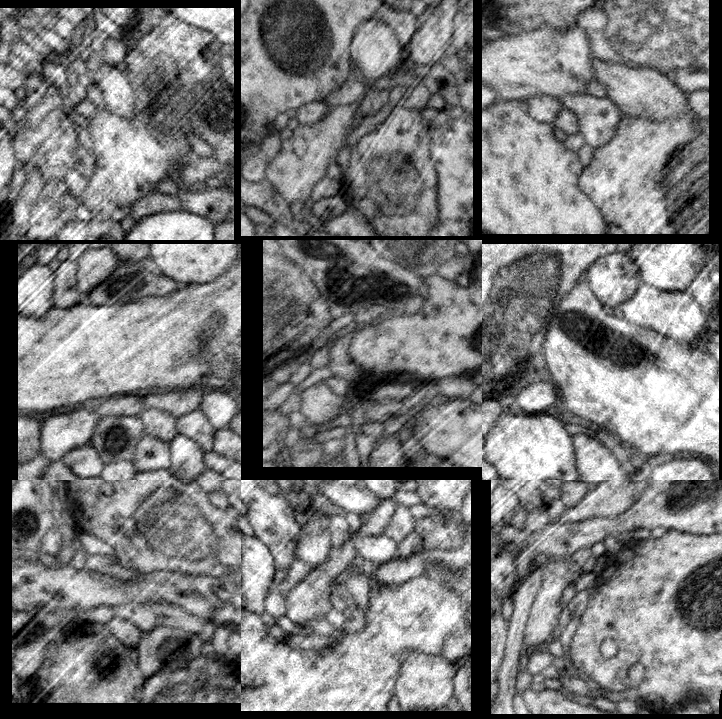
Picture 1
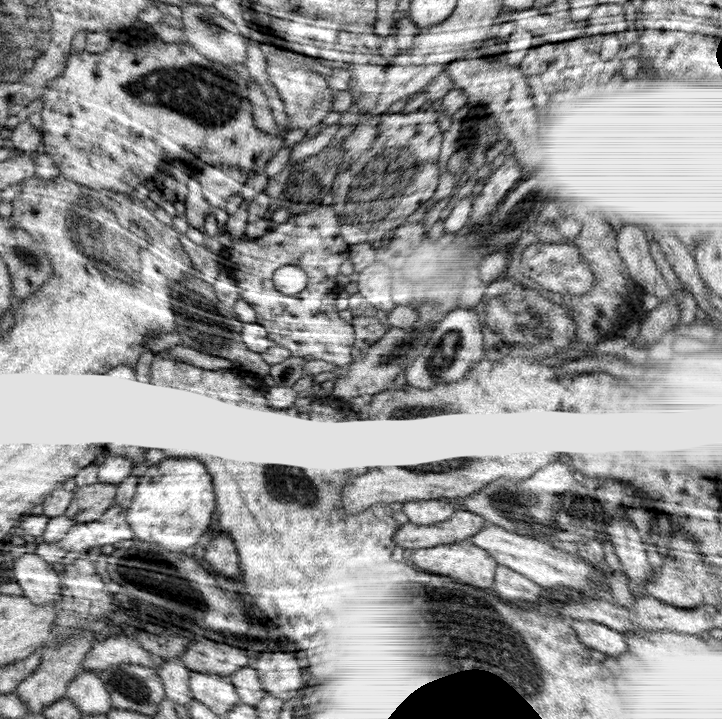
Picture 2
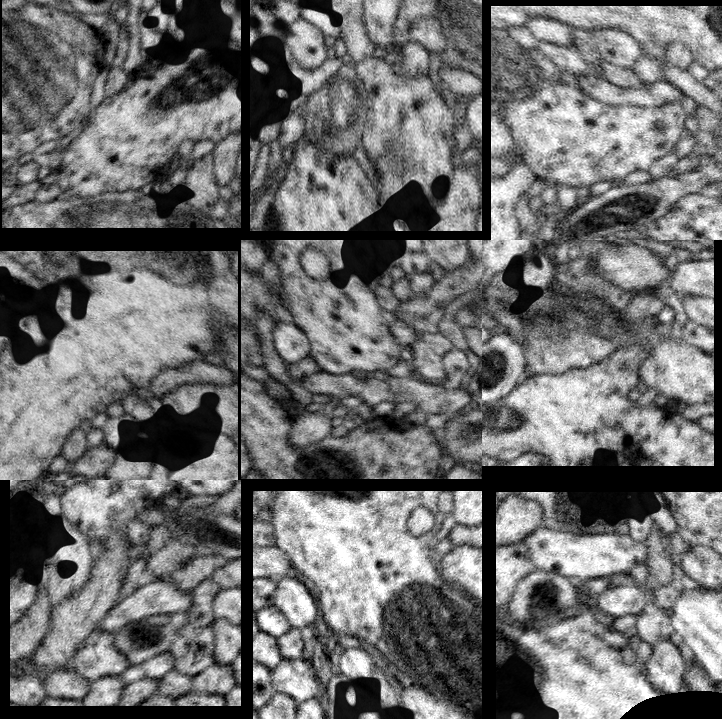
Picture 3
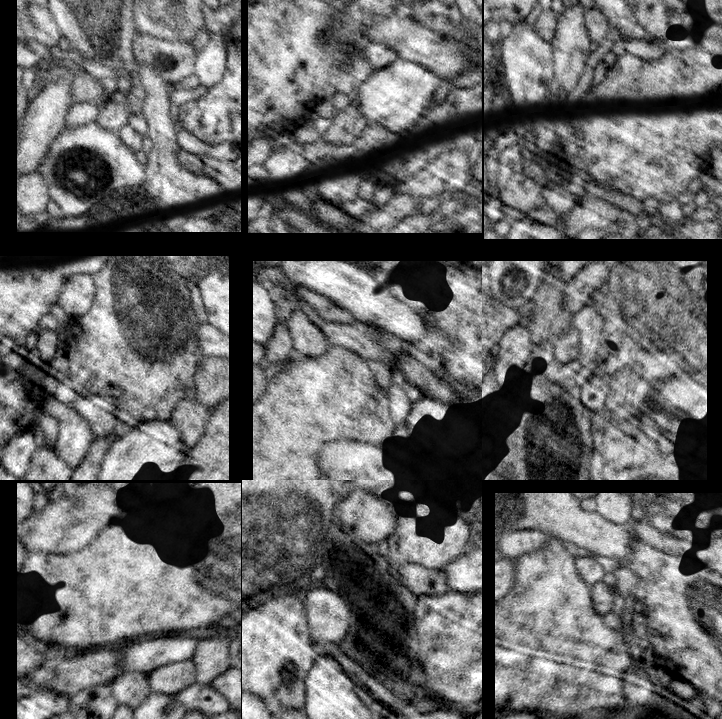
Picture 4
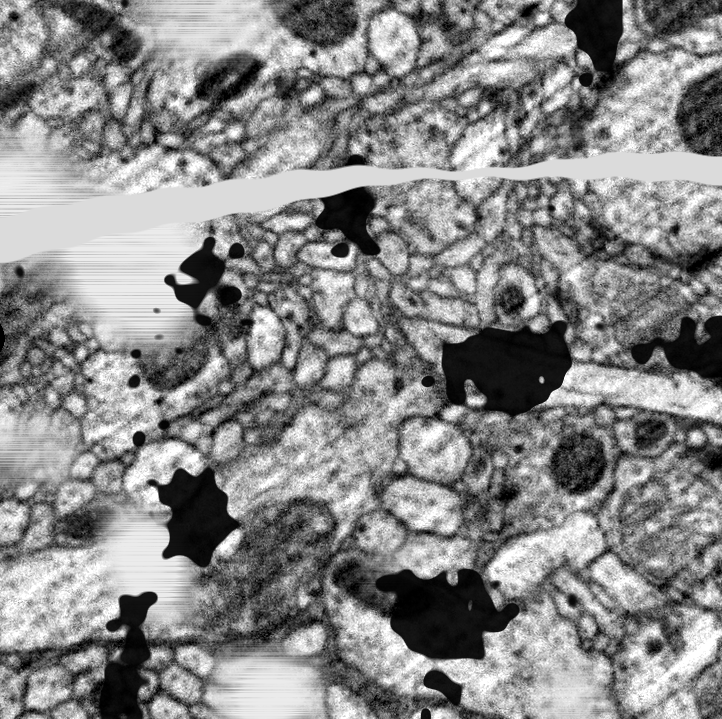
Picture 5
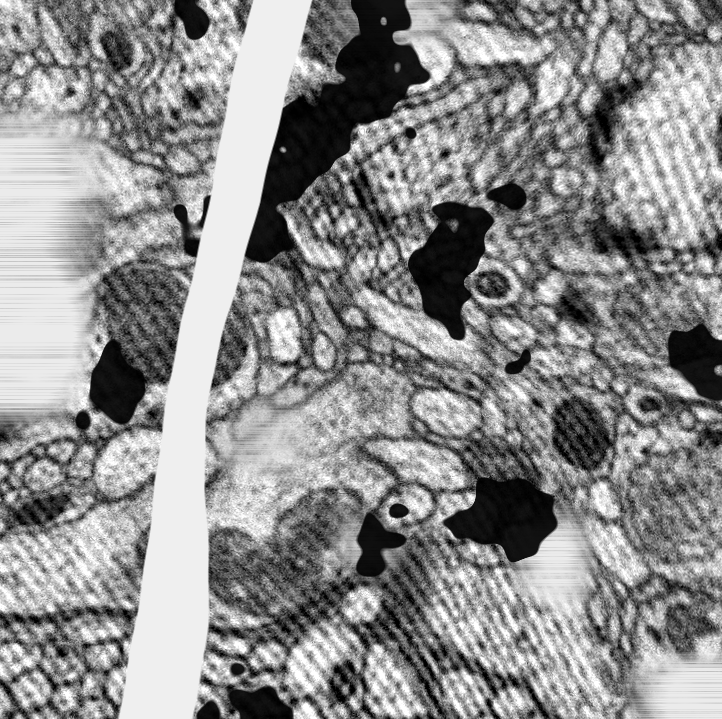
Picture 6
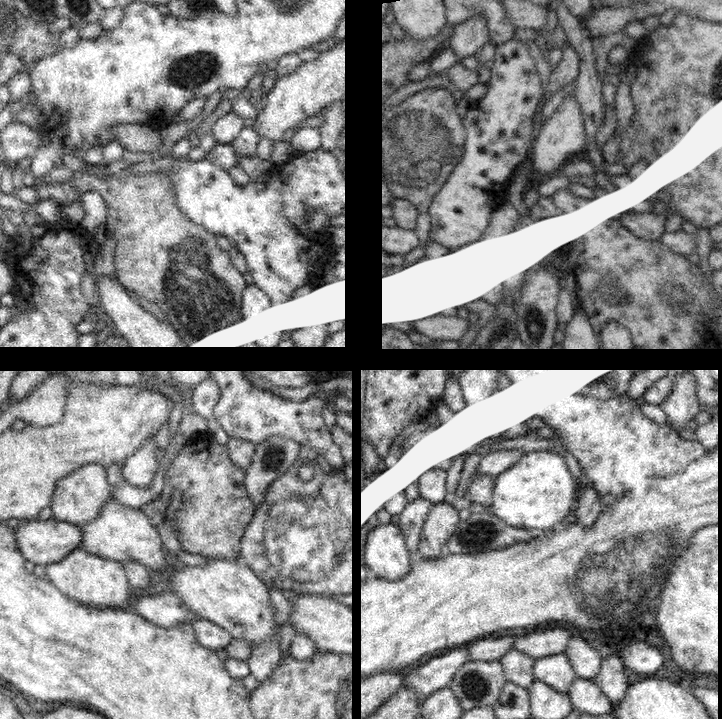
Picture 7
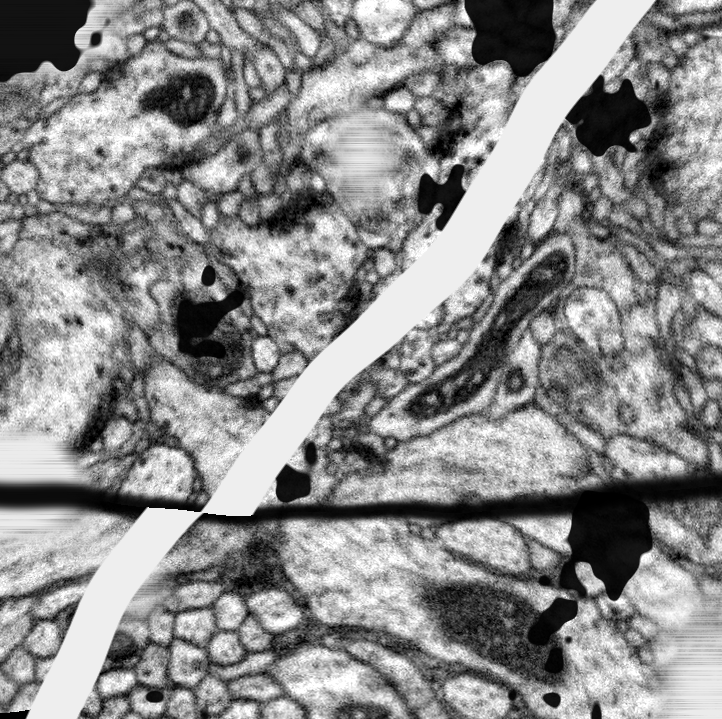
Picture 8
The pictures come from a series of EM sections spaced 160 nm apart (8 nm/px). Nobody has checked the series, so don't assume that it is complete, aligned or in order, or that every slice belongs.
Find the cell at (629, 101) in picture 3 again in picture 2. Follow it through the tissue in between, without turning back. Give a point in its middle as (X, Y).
(560, 30)

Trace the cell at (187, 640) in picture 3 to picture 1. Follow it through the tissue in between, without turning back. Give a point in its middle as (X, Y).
(151, 455)

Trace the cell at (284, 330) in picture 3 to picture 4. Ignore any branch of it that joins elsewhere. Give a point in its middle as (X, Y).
(223, 297)

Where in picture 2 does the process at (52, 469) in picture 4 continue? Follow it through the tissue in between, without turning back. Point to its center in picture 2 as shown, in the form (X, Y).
(86, 600)

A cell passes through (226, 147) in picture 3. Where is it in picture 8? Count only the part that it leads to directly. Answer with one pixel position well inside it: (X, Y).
(224, 173)

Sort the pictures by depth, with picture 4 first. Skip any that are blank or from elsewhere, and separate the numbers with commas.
4, 6, 5, 1, 7, 8, 2, 3

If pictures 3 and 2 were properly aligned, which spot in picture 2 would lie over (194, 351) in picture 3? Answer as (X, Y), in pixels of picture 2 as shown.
(180, 337)

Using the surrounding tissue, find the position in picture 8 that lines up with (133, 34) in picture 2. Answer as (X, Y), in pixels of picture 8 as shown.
(121, 65)

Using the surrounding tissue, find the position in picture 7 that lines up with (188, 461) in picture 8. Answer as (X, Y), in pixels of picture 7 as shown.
(569, 471)

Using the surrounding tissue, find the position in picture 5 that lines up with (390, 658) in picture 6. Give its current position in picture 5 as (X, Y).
(349, 699)

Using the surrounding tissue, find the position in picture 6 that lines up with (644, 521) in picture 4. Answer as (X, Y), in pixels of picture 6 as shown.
(637, 519)

